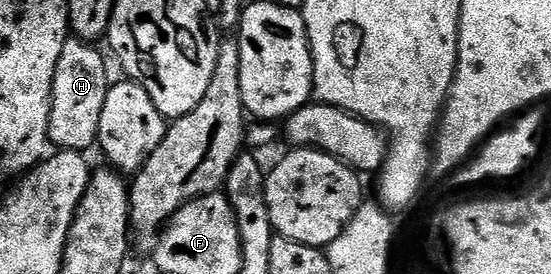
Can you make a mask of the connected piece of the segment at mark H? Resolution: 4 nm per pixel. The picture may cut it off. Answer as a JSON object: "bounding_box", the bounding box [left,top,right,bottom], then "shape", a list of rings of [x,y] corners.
{"bounding_box":[48,38,108,153],"shape":[[[77,38],[67,39],[64,50],[60,54],[60,62],[56,62],[56,74],[50,99],[50,117],[48,118],[48,138],[55,149],[63,152],[85,153],[86,148],[94,148],[98,143],[100,130],[100,110],[104,110],[104,98],[108,87],[106,80],[106,60],[97,52],[93,43]]]}

